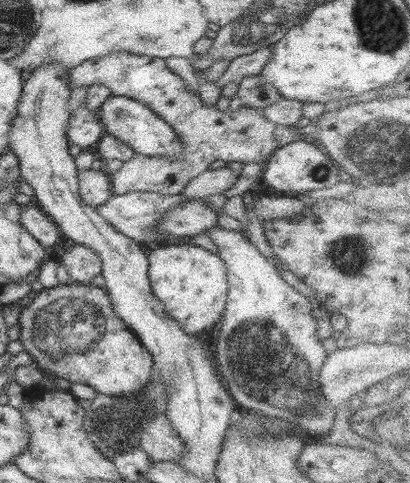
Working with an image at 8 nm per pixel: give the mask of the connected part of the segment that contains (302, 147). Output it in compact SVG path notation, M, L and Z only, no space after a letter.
M300 139L276 149L265 163L261 178L268 186L286 194L308 192L308 190L322 192L324 188L338 184L339 169L340 166L332 161L326 152L318 149L316 143L312 144Z

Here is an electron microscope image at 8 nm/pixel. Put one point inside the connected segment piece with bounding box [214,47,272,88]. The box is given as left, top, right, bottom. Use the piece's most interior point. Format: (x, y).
(250, 64)

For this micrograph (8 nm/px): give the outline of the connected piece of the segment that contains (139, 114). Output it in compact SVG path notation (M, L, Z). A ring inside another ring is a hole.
M112 95L102 104L100 113L100 120L106 126L108 135L112 135L120 142L132 147L135 154L162 156L172 162L180 158L181 146L179 146L179 138L175 136L174 129L144 103L124 96Z

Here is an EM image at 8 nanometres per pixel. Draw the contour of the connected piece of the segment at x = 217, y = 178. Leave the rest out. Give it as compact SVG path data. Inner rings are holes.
M227 167L214 171L208 170L190 181L182 189L180 195L187 198L188 201L193 201L197 198L205 198L205 196L224 194L238 177Z

